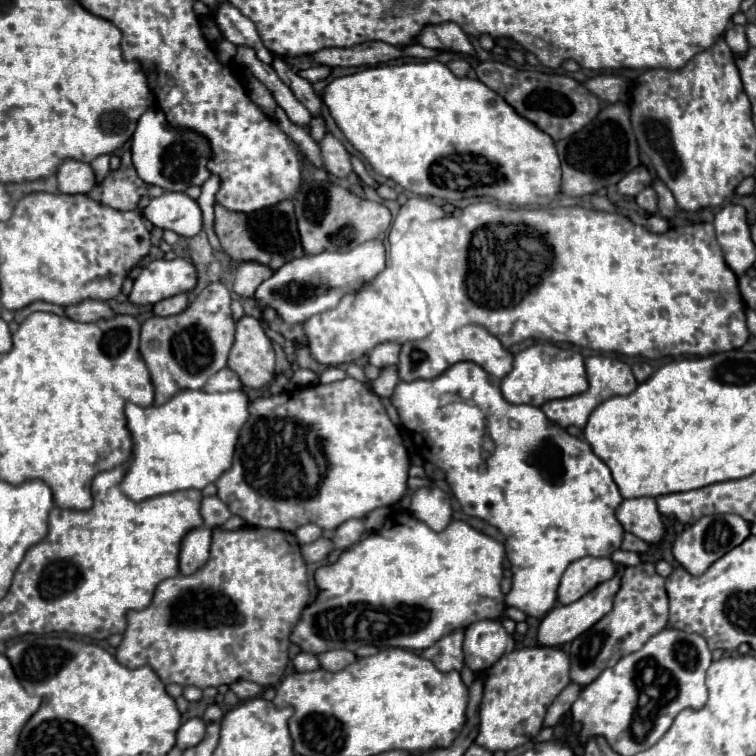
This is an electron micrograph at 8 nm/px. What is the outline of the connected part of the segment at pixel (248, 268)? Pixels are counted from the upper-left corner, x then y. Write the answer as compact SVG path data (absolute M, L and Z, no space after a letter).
M242 262L234 274L234 292L244 298L252 298L258 284L272 276L272 270L260 262Z

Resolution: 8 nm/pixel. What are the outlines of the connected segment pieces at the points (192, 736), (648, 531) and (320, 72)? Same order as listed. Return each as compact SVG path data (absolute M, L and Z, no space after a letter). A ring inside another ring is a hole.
M190 718L180 726L176 736L176 746L180 750L192 748L204 738L204 734L206 734L206 722L202 718Z
M654 498L624 500L616 510L616 518L626 532L632 532L648 544L654 544L664 536L664 522Z
M312 66L308 70L300 70L298 74L302 78L306 78L308 82L316 82L316 80L322 80L324 76L328 76L330 74L330 68L326 68L326 66Z

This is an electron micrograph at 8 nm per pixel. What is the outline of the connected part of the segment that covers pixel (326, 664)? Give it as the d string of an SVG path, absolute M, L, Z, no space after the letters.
M324 652L318 656L320 664L324 670L328 672L340 672L340 668L346 668L348 664L354 664L356 662L356 654L354 652Z

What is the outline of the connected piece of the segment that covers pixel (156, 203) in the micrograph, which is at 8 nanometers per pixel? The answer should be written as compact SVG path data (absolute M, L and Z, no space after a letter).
M164 192L162 196L152 198L140 212L156 228L172 230L180 236L196 236L202 230L202 212L196 200L182 192Z

